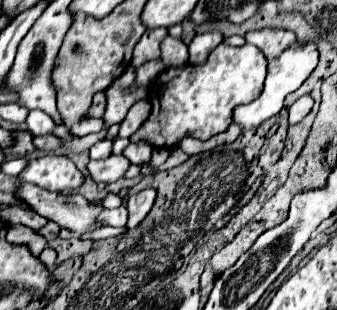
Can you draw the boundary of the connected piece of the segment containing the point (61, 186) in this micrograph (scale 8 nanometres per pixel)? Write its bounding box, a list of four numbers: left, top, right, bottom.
[18,156,84,192]

